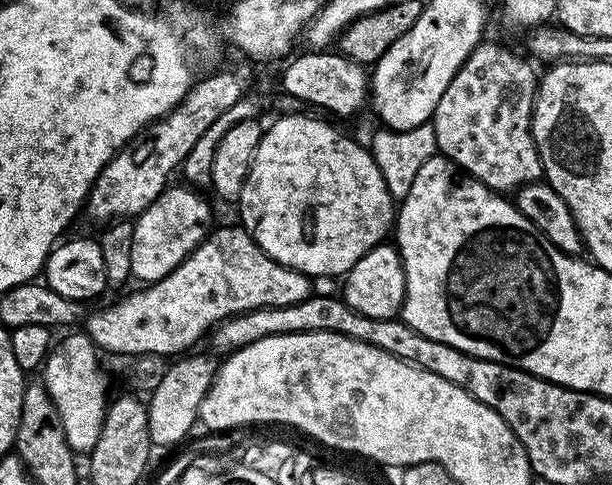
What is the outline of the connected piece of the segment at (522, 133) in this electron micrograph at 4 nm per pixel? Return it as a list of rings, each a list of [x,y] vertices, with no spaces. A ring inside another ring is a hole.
[[[482,41],[473,49],[471,56],[467,56],[459,72],[455,72],[451,84],[447,84],[447,92],[439,96],[439,104],[431,119],[438,151],[466,174],[498,192],[516,191],[528,182],[538,181],[543,174],[541,157],[533,139],[533,101],[537,99],[539,74],[533,71],[534,63],[525,58],[520,58],[505,46]]]

